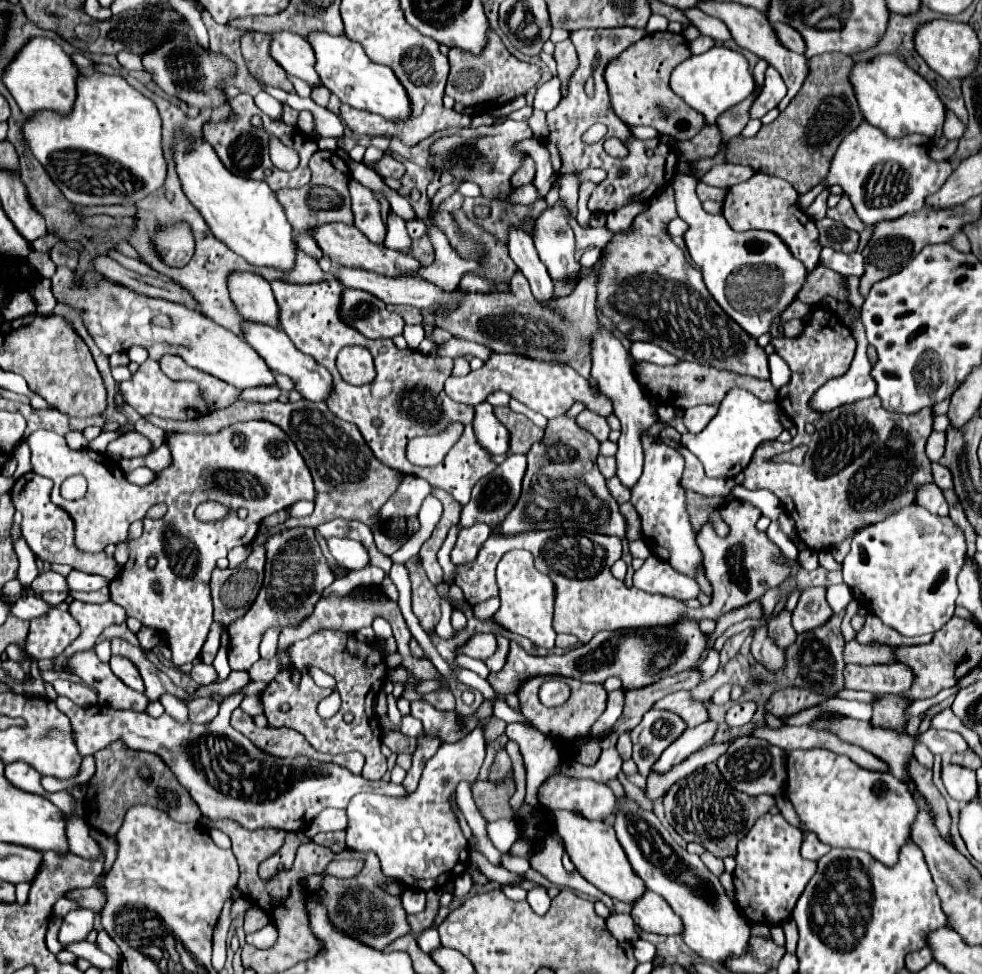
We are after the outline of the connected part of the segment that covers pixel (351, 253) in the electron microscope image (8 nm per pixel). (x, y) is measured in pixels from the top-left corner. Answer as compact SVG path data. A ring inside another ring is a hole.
M333 222L333 224L323 224L317 226L315 230L311 230L313 240L317 242L317 246L323 250L323 254L327 254L335 264L341 266L349 266L349 268L363 268L363 270L371 270L383 276L401 276L403 272L415 272L421 264L405 254L393 252L385 246L377 246L373 242L367 240L367 236L363 236L363 232L359 232L355 226L351 224L343 224L343 222Z

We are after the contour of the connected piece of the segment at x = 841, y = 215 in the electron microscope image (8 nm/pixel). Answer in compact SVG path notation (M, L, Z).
M843 194L841 202L835 208L827 210L827 216L837 220L837 222L841 222L841 224L845 224L849 230L855 230L855 232L863 232L865 230L865 224L855 214L855 210L853 210L853 206L851 206L851 202L849 202L849 198L845 194Z

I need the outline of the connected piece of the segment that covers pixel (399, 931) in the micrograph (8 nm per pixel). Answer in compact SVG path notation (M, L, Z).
M353 852L353 856L363 858L365 868L355 878L349 878L349 880L325 876L319 896L321 896L321 902L329 910L329 920L333 924L337 924L341 930L349 932L349 936L353 936L353 938L357 938L357 940L361 940L361 942L365 942L377 950L383 950L393 940L411 932L407 918L405 918L407 914L405 914L399 898L389 896L387 892L381 890L381 884L391 880L391 878L385 878L385 874L381 872L377 856L373 852L367 852L367 854Z

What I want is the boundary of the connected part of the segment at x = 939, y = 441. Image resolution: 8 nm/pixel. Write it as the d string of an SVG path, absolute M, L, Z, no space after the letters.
M931 432L927 446L925 446L925 452L927 452L931 462L939 462L939 458L945 452L945 434L943 432Z

